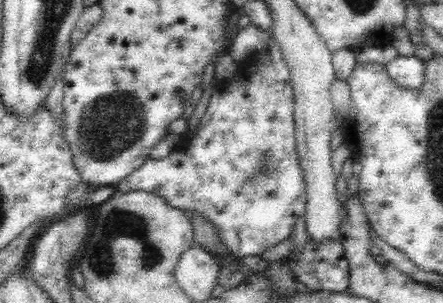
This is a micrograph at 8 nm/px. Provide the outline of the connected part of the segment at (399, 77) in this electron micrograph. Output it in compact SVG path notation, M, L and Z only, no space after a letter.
M397 55L383 69L388 73L394 84L402 88L416 88L423 79L424 61L416 55Z

